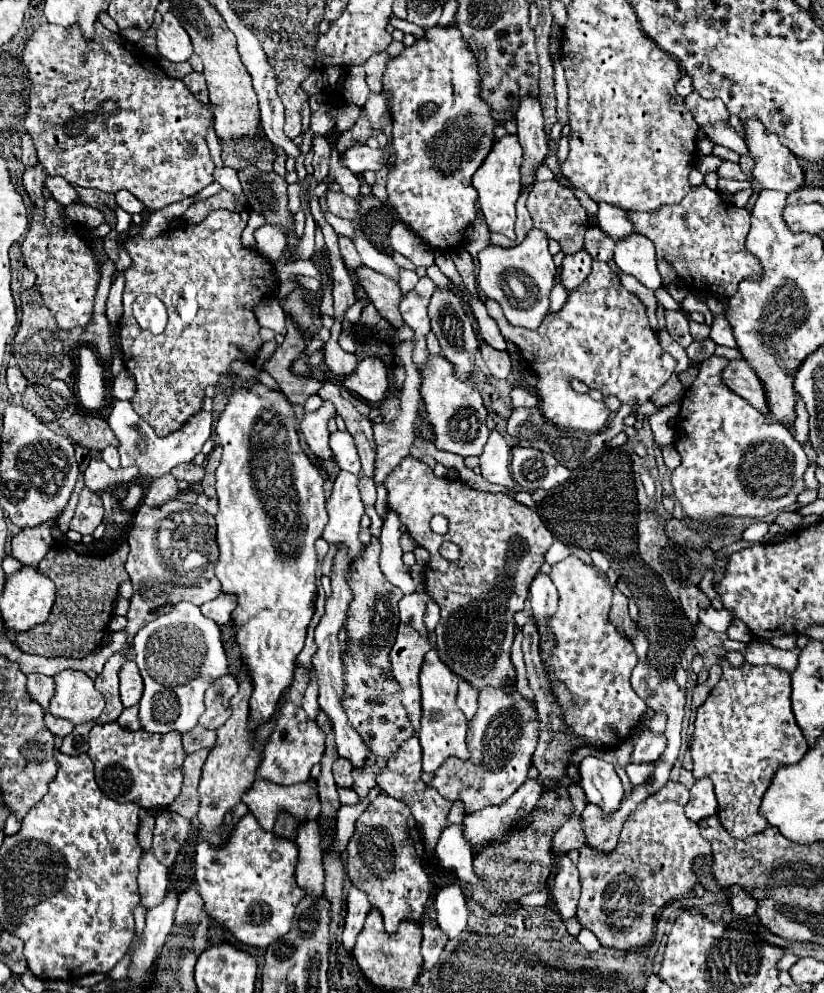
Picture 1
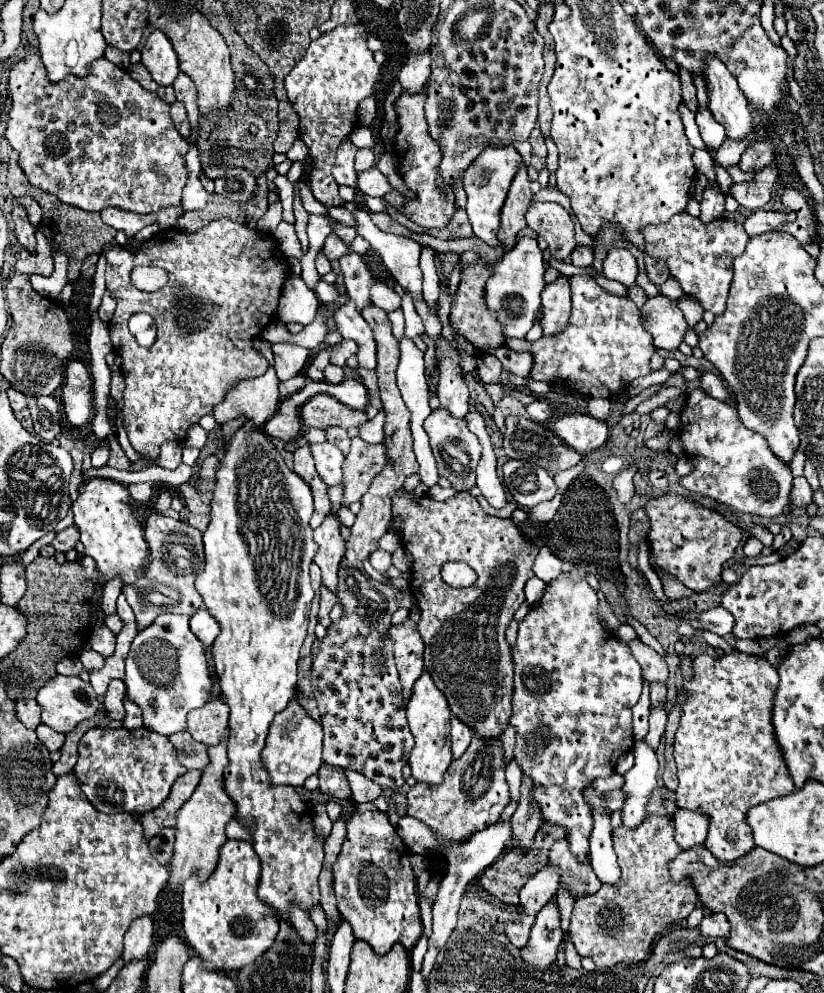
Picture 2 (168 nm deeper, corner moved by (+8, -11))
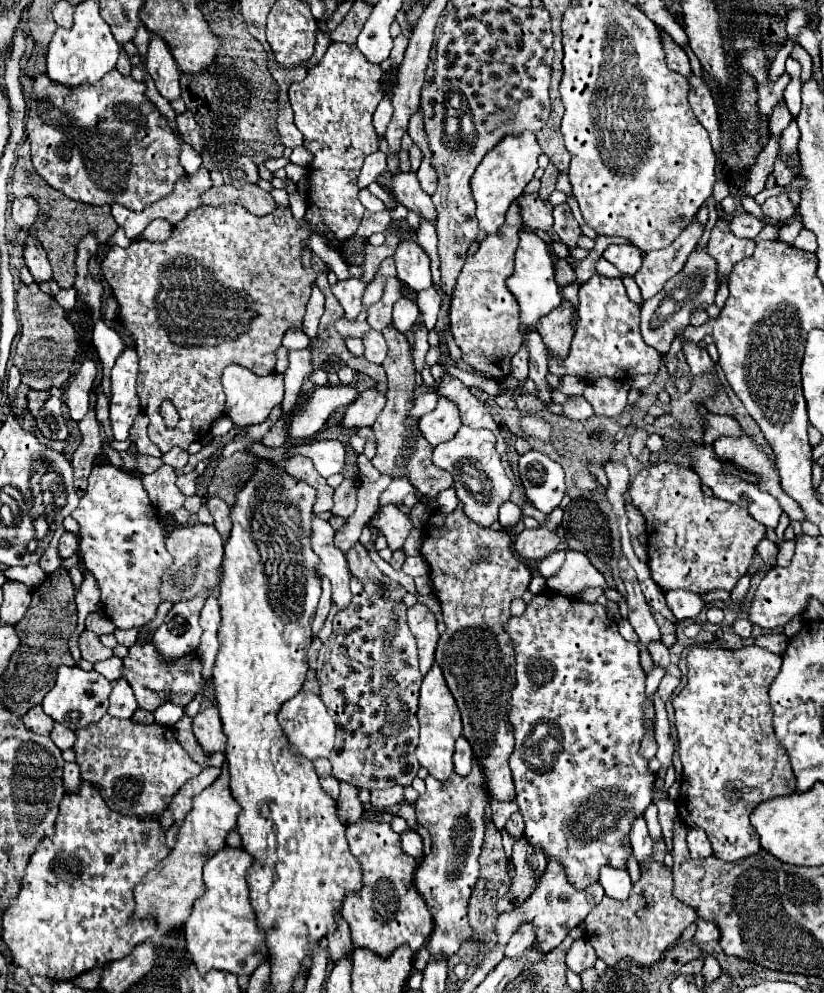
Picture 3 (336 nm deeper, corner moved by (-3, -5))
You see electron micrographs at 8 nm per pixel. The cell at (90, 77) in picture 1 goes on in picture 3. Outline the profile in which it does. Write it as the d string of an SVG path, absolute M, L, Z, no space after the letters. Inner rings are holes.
M113 70L107 74L99 84L95 84L97 92L91 108L91 116L85 116L89 108L79 106L79 92L83 86L63 86L57 82L51 82L51 78L45 76L45 72L37 74L33 78L33 98L31 106L27 110L27 138L31 142L31 158L33 168L39 172L39 176L45 178L49 186L55 190L61 190L71 200L87 202L91 206L103 206L103 204L121 204L129 210L143 210L157 202L159 198L173 192L173 184L185 176L183 166L179 164L181 154L181 138L179 134L169 126L169 120L159 112L159 108L145 96L145 82L133 80L133 76L123 76L119 70ZM117 140L123 142L123 156L125 164L121 168L121 144L115 144Z

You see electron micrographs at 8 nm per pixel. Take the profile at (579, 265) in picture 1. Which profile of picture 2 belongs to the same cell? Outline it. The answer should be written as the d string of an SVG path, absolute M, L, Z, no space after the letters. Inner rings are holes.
M558 278L542 292L542 332L544 336L560 334L570 318L570 284L568 278Z

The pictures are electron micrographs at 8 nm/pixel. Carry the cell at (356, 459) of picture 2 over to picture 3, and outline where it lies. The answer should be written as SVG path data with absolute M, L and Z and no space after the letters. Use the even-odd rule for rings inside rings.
M353 478L341 482L341 486L335 488L335 506L331 512L337 516L351 516L357 508L357 490L359 486Z

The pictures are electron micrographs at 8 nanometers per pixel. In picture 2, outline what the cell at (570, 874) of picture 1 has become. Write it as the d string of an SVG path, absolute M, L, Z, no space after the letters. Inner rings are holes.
M548 902L536 916L528 944L520 950L524 964L536 970L546 970L552 964L552 960L556 960L560 940L560 910L556 904Z

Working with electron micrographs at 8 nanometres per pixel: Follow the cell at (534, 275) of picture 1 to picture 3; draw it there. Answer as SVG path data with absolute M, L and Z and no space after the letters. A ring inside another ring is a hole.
M521 232L519 236L521 236L521 242L515 252L515 272L507 278L507 288L515 296L521 308L521 324L525 324L527 328L533 328L539 322L539 318L543 318L553 308L557 308L563 298L553 278L553 260L547 252L545 240L541 240L533 232Z

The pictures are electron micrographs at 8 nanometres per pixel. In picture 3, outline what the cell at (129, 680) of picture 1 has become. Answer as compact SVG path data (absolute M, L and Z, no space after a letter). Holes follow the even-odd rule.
M125 678L117 680L109 700L111 700L109 714L115 716L115 718L131 718L131 714L137 710L137 702L135 702L133 690L131 690L131 686L129 686L129 682Z

